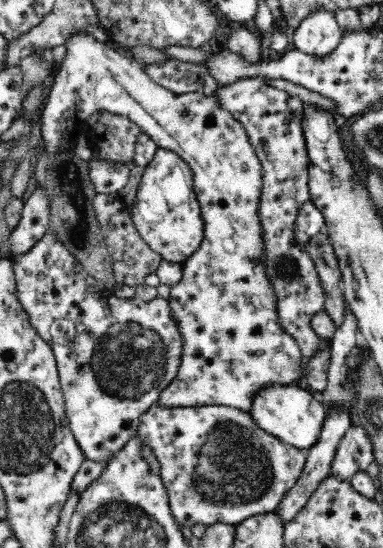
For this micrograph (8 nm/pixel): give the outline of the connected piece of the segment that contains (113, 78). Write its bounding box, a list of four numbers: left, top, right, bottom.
[40,34,306,414]

